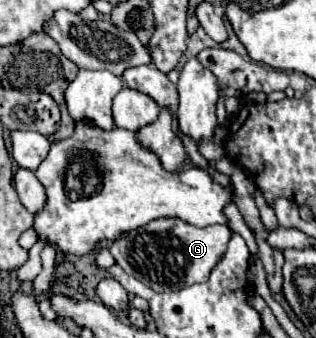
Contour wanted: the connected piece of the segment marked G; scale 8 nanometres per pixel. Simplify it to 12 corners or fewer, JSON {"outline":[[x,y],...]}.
{"outline":[[161,217],[111,245],[153,291],[209,279],[227,225]]}

